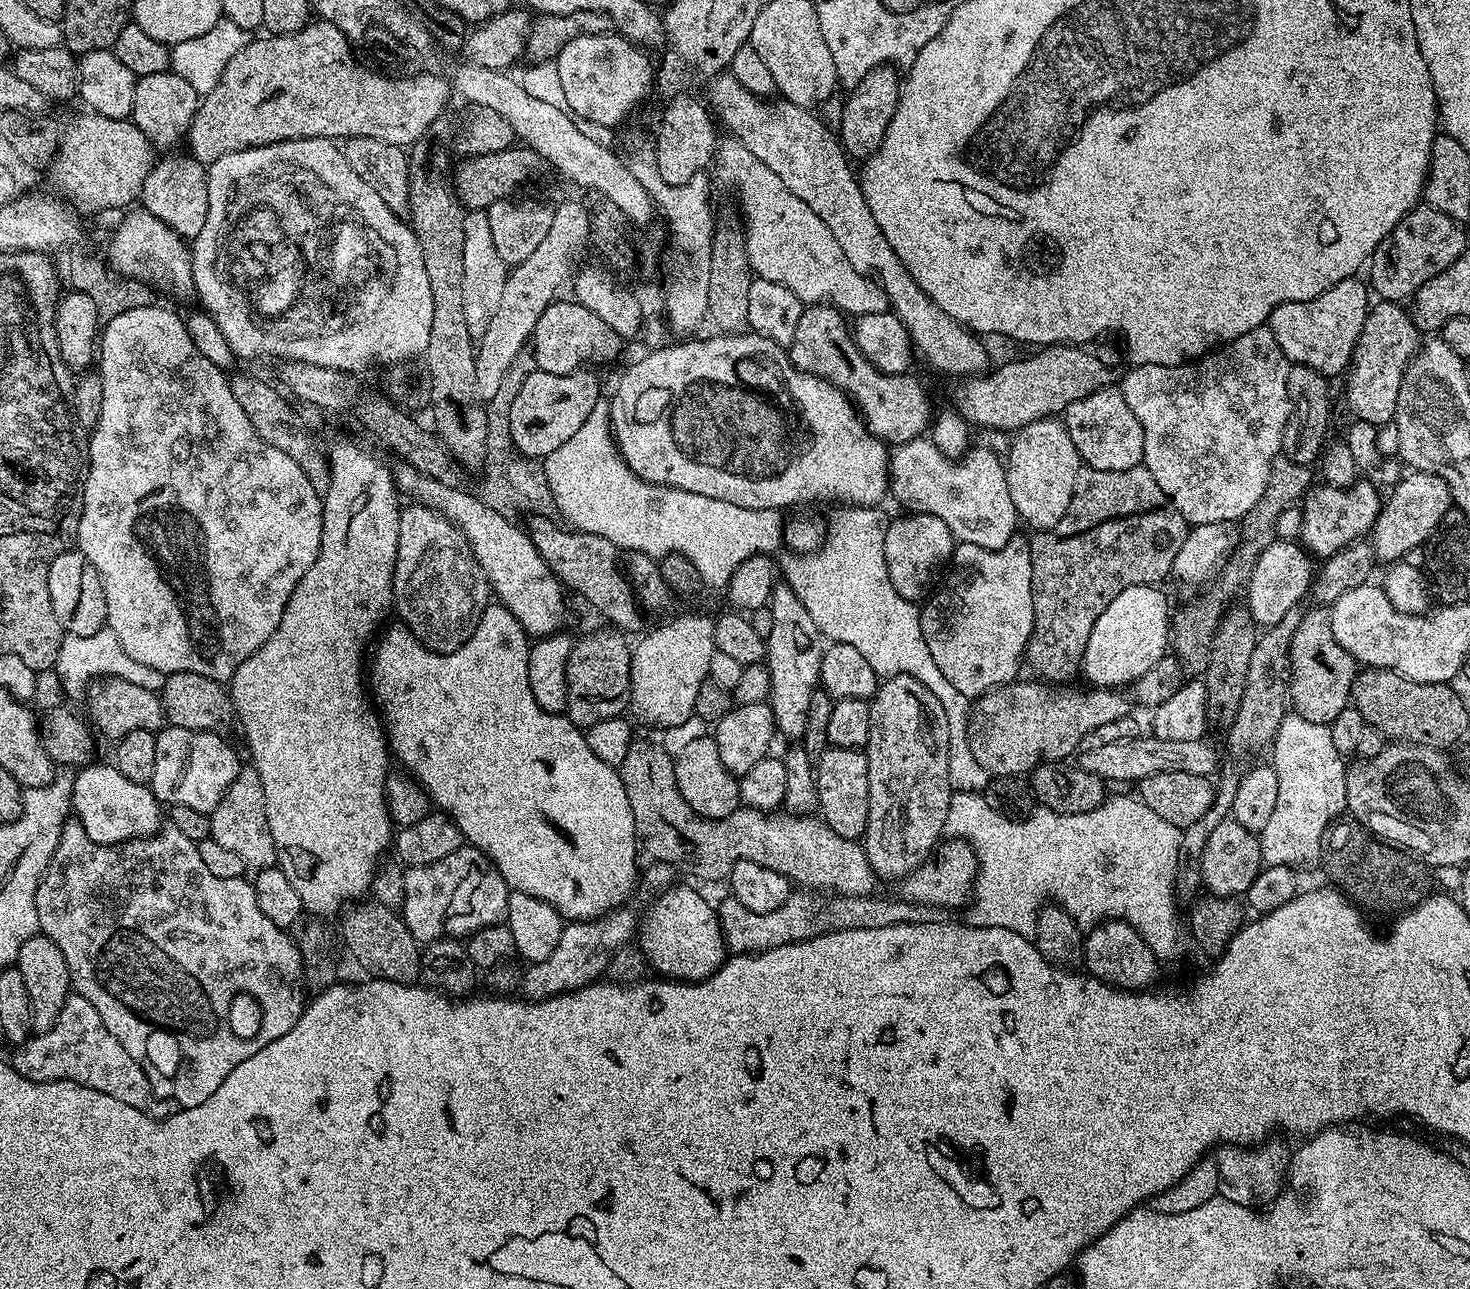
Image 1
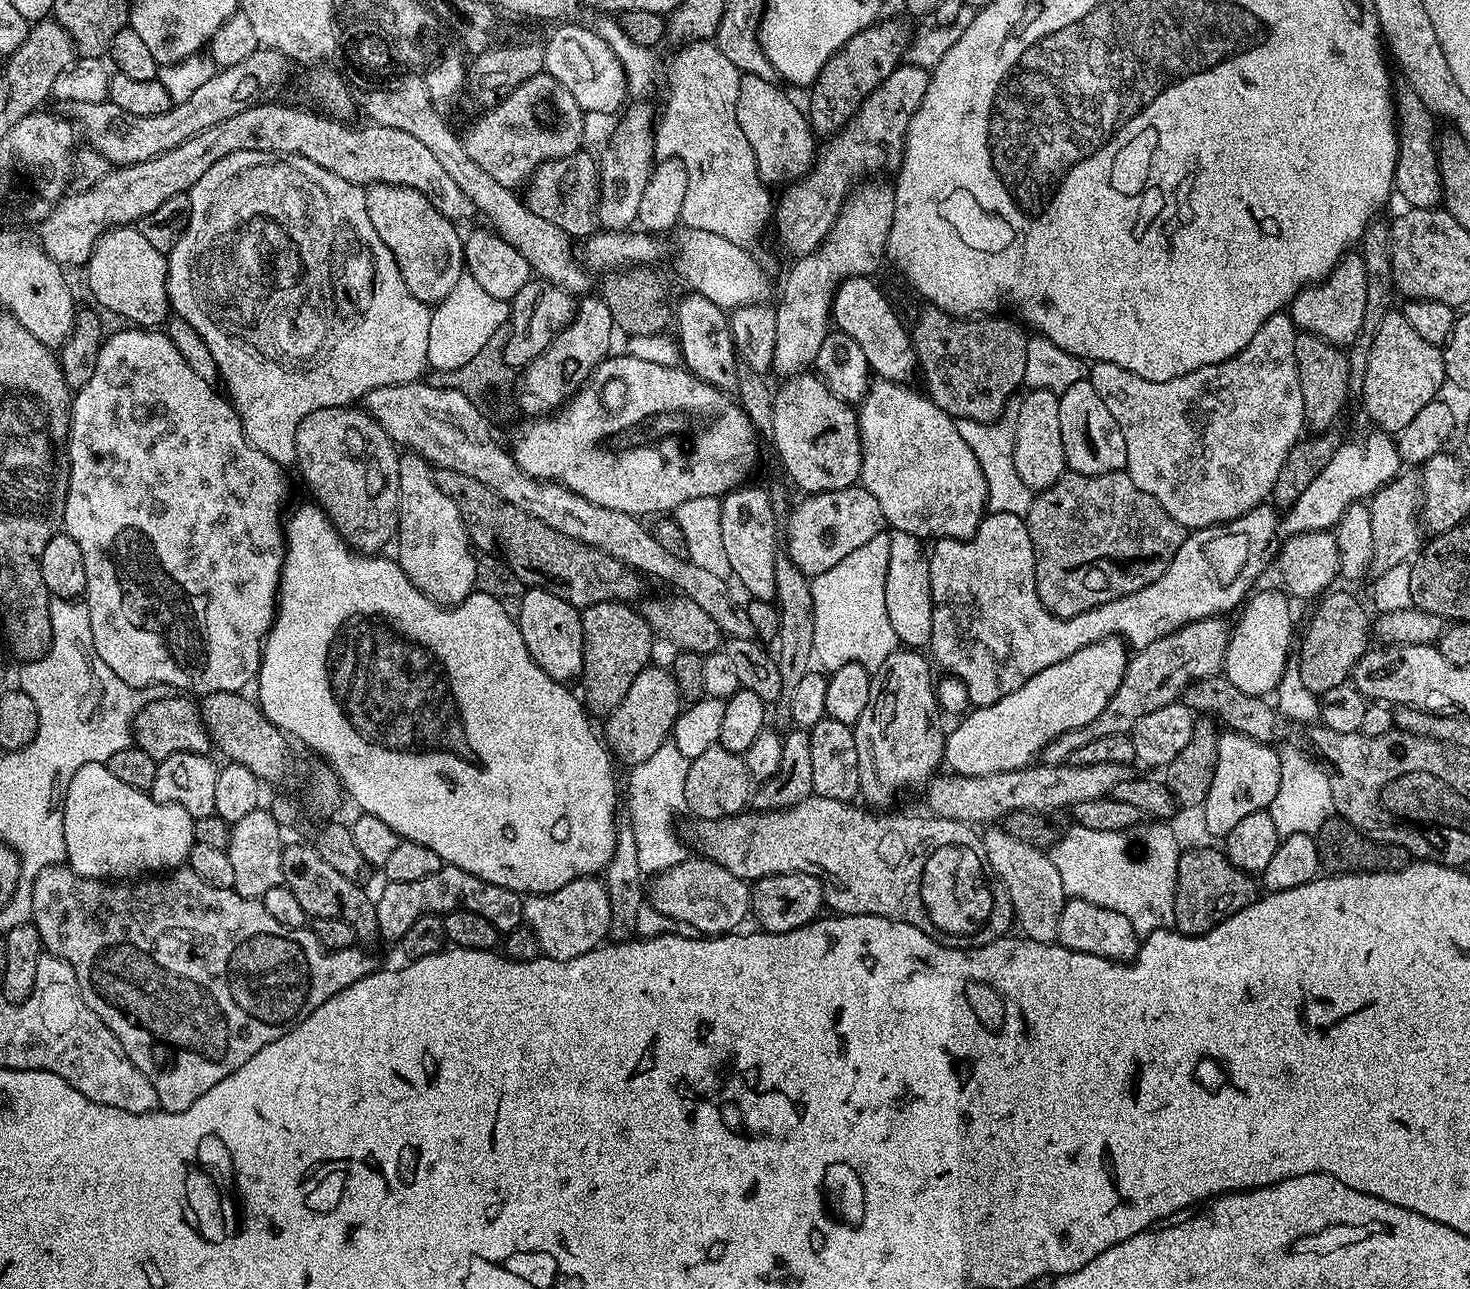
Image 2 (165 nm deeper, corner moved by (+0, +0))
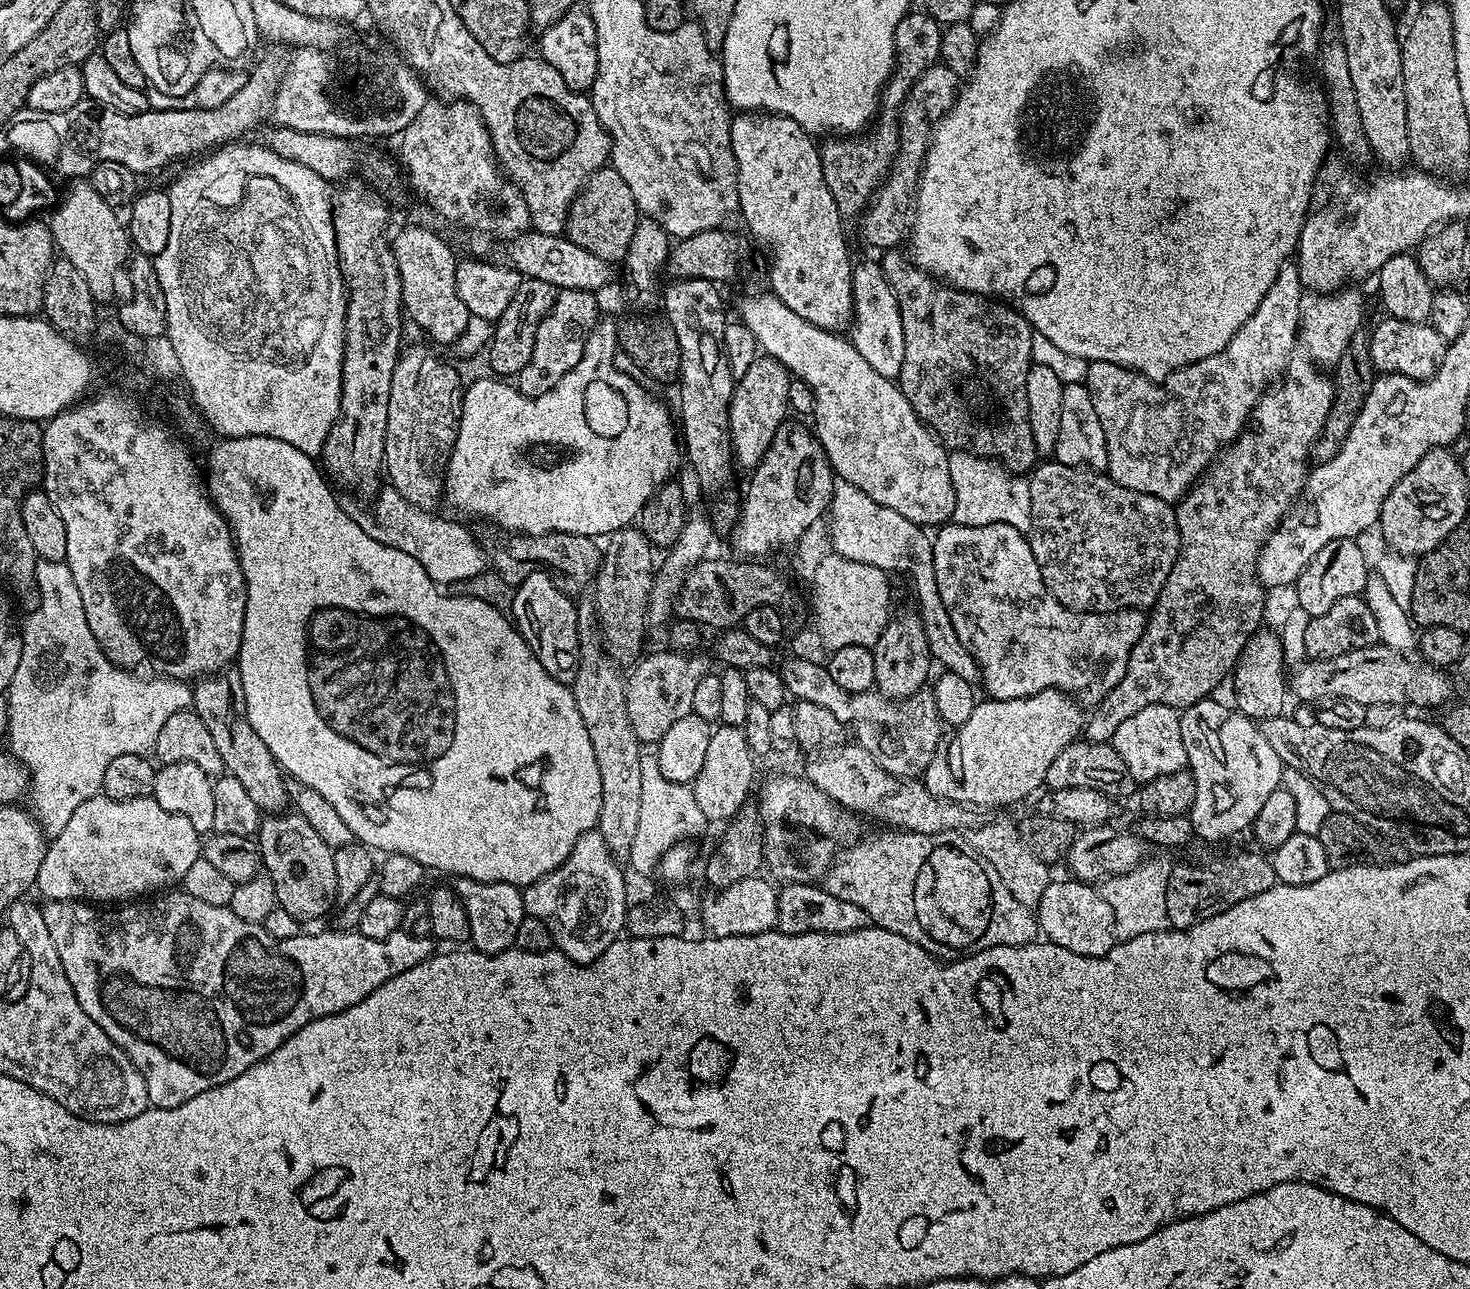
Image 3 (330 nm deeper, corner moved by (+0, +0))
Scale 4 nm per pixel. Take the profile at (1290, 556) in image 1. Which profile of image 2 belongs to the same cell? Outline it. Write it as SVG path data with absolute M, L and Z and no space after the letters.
M1283 591L1258 592L1243 605L1240 621L1236 629L1231 629L1222 674L1234 682L1242 694L1268 698L1277 691L1292 648L1292 608Z

